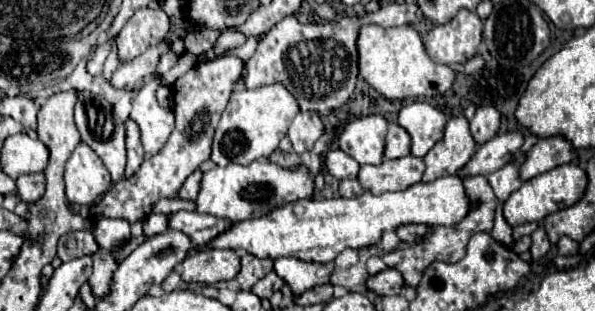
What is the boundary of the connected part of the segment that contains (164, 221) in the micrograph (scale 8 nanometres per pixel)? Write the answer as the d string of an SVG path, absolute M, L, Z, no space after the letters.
M150 214L146 220L144 220L144 236L156 236L156 234L162 234L164 230L168 230L168 216L166 214Z

